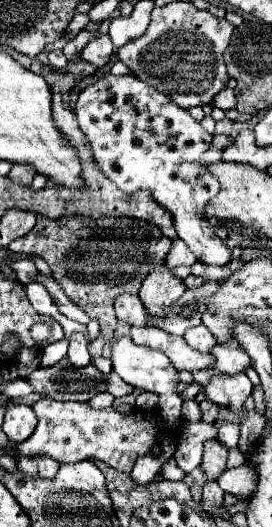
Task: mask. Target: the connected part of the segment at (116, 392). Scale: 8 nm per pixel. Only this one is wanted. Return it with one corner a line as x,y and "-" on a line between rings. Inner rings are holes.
109,373
109,377
107,377
107,391
113,397
123,397
123,395
133,393
133,387
129,387
117,373

